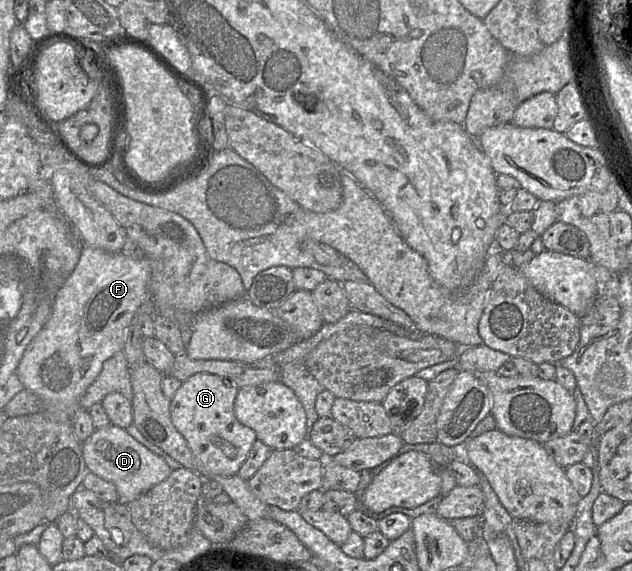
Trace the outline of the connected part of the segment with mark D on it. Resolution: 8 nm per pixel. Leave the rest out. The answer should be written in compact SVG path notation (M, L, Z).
M113 424L95 429L92 435L81 443L81 448L87 471L113 483L119 495L119 502L124 504L132 502L164 481L172 472L163 458L139 443L125 429Z

